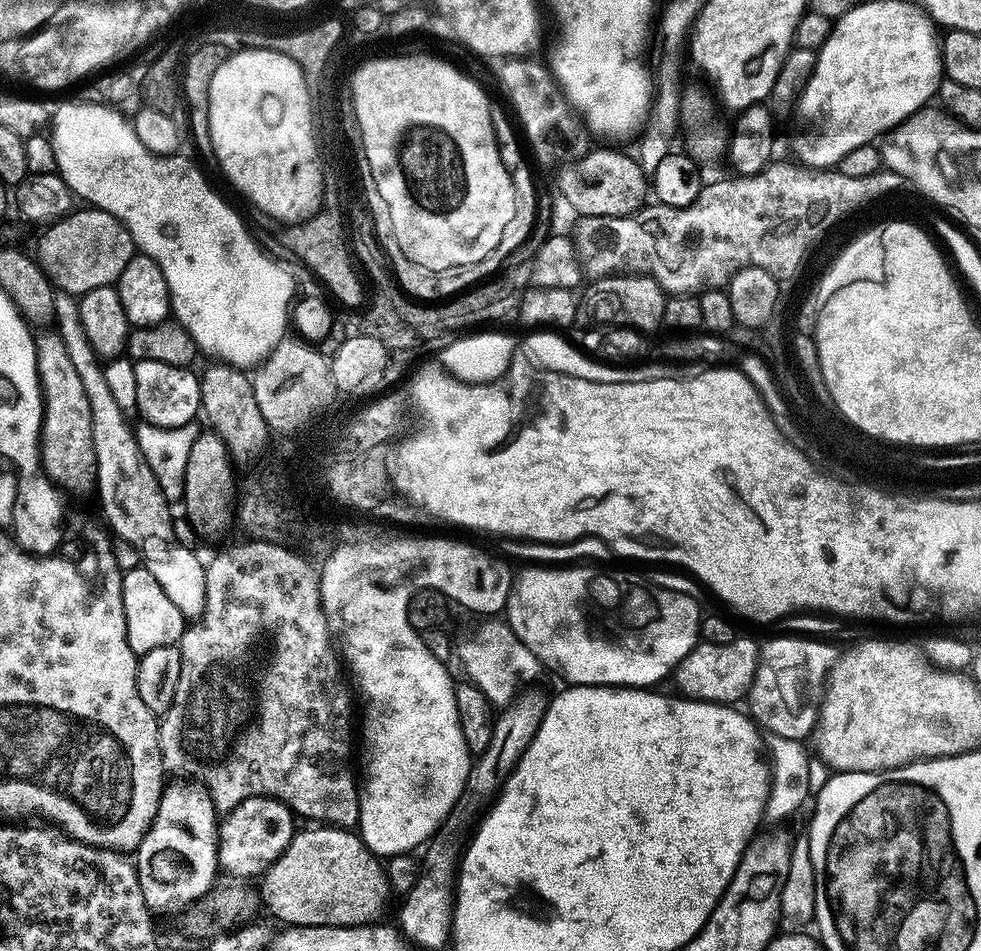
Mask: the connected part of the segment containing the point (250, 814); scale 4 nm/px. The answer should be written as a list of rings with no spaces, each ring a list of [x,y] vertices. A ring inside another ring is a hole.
[[[245,796],[239,803],[225,820],[223,817],[219,821],[218,864],[232,876],[259,877],[288,849],[294,835],[294,813],[283,800],[270,796]]]

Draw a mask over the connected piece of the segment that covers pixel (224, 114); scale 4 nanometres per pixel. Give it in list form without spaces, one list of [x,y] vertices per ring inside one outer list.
[[[248,49],[233,51],[228,59],[218,66],[218,74],[214,74],[214,82],[210,82],[210,102],[208,103],[208,117],[210,118],[210,138],[214,142],[216,151],[215,163],[224,167],[224,172],[265,212],[276,220],[284,220],[285,225],[299,224],[301,220],[308,220],[315,212],[320,211],[324,203],[323,170],[320,154],[317,151],[316,134],[314,131],[314,111],[312,100],[308,96],[306,78],[302,70],[286,54],[272,52],[270,49]]]

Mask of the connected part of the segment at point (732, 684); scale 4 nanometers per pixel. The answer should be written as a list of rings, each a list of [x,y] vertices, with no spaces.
[[[737,638],[729,644],[697,643],[686,658],[682,658],[674,669],[675,691],[689,700],[705,700],[707,704],[735,705],[748,695],[758,655],[757,641]]]

